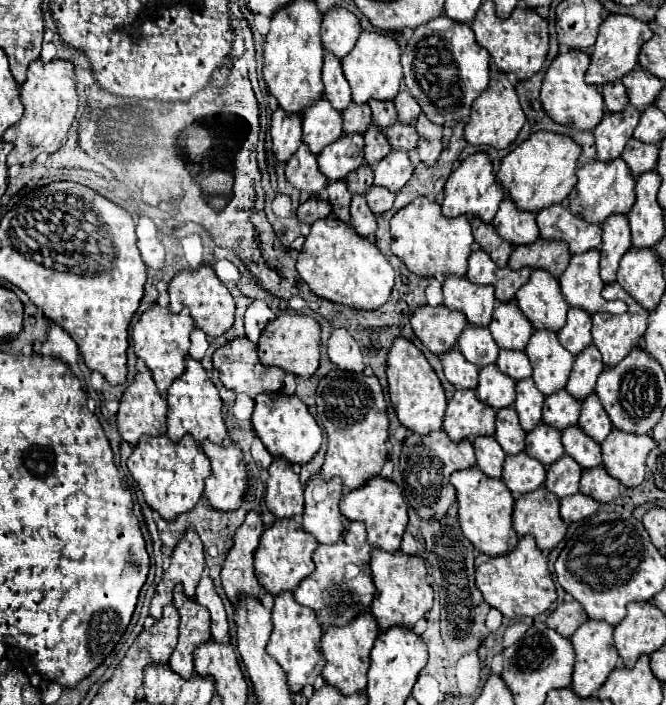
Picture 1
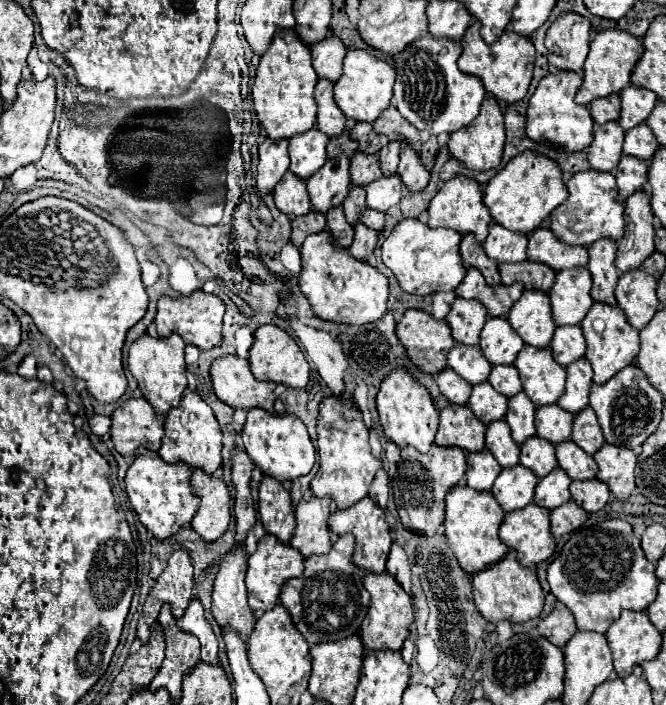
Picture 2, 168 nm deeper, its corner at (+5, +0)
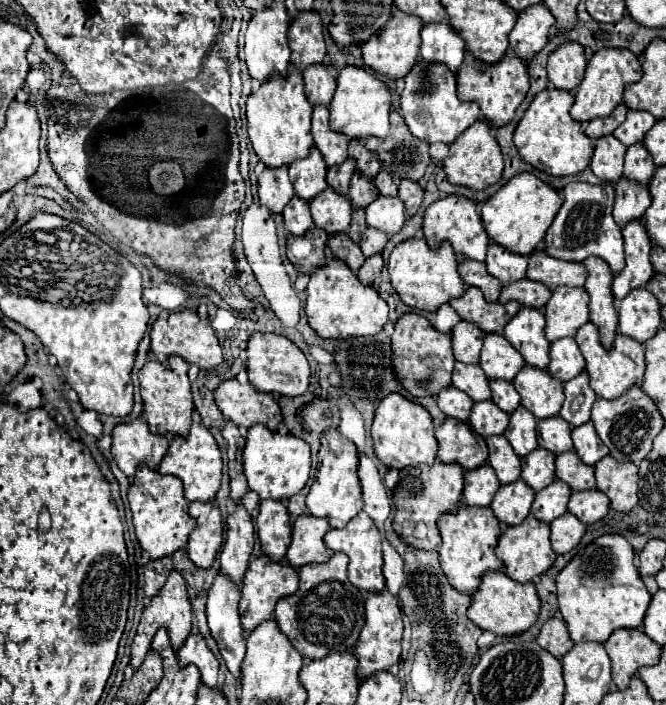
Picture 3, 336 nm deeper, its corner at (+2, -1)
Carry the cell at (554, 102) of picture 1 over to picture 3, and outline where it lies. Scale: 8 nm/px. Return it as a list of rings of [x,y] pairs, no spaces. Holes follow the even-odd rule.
[[[545,88],[535,96],[513,134],[513,142],[525,162],[531,162],[533,166],[543,166],[539,170],[549,172],[553,176],[579,174],[589,166],[593,154],[593,140],[587,138],[581,128],[581,122],[575,122],[571,118],[571,106],[573,94],[567,94],[565,90]]]

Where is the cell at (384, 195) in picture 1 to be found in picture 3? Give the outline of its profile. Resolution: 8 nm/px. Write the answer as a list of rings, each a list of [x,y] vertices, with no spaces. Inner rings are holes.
[[[371,226],[363,232],[363,238],[359,242],[361,250],[365,256],[371,256],[375,252],[381,252],[385,248],[385,242],[387,242],[387,234],[383,234],[381,230],[371,230]]]

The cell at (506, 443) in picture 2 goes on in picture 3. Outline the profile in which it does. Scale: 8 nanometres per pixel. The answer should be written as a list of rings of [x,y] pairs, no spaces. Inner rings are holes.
[[[503,434],[491,436],[485,442],[489,448],[489,460],[487,462],[493,466],[499,482],[501,484],[515,482],[521,476],[521,460],[511,450],[511,444],[503,438]]]

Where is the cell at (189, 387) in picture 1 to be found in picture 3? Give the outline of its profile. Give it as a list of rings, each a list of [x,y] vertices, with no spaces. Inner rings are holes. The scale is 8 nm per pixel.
[[[193,422],[189,436],[175,436],[159,466],[161,474],[173,474],[183,480],[185,498],[191,502],[193,500],[207,502],[215,496],[215,492],[219,490],[219,484],[221,484],[221,470],[223,470],[221,450],[217,446],[213,434],[207,430],[207,426],[203,426],[203,422]]]

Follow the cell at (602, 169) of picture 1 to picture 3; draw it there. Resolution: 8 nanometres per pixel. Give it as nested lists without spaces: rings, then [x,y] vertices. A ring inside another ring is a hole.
[[[571,182],[563,188],[563,206],[557,212],[553,224],[549,226],[547,234],[555,242],[545,242],[547,254],[561,260],[581,262],[587,256],[601,256],[613,272],[623,268],[623,236],[621,228],[611,216],[615,190],[611,182],[605,184],[589,184],[589,182]]]

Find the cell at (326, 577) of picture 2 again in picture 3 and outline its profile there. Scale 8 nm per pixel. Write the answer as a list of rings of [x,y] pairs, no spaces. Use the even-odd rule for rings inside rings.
[[[333,554],[325,564],[307,564],[299,570],[299,590],[289,598],[281,598],[275,608],[275,620],[281,632],[293,642],[293,646],[307,658],[325,658],[331,652],[353,650],[355,638],[359,638],[359,630],[363,630],[365,622],[365,592],[355,590],[351,582],[347,582],[347,554]]]

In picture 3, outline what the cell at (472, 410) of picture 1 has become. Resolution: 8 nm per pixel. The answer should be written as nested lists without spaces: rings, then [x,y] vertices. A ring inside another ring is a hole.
[[[447,418],[437,428],[439,442],[439,460],[441,462],[457,462],[465,470],[479,468],[487,462],[487,444],[485,440],[471,430],[467,422],[455,422],[455,418]]]

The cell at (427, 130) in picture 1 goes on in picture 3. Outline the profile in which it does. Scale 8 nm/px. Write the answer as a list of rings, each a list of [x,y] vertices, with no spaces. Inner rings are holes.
[[[403,180],[399,184],[399,198],[405,202],[407,214],[415,214],[419,204],[421,204],[421,200],[423,200],[423,188],[417,182]]]

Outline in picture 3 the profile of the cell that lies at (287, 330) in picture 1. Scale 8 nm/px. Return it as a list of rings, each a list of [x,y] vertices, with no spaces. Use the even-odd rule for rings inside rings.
[[[261,332],[261,334],[253,334],[247,342],[247,372],[249,372],[249,382],[259,392],[301,396],[309,386],[311,368],[305,354],[289,338],[271,332]]]

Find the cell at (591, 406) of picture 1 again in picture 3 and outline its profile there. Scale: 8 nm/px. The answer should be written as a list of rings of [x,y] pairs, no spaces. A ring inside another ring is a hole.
[[[587,422],[587,424],[583,424],[583,426],[573,428],[571,438],[573,438],[573,444],[575,444],[575,452],[577,452],[579,458],[581,458],[585,464],[589,464],[589,466],[593,466],[593,464],[599,462],[603,456],[609,454],[607,446],[603,446],[601,438],[597,436],[593,422]]]

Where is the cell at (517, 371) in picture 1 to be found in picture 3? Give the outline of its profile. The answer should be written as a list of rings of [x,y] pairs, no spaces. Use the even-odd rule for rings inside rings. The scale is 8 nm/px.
[[[491,380],[491,394],[493,394],[493,402],[507,414],[511,414],[521,402],[513,382],[507,380]]]

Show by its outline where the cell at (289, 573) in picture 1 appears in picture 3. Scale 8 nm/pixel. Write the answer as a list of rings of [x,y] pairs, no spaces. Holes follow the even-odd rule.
[[[265,554],[259,558],[253,558],[249,562],[249,570],[243,580],[243,590],[241,590],[241,602],[239,602],[239,612],[241,612],[241,624],[243,630],[251,632],[255,626],[259,626],[263,620],[273,618],[275,604],[279,598],[285,598],[289,594],[295,594],[299,586],[299,572],[293,566],[287,566],[287,562],[273,562]]]

